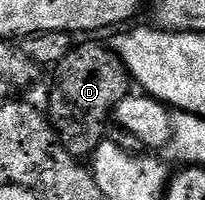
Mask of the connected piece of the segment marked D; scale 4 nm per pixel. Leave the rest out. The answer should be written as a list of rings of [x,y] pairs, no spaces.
[[[90,41],[74,45],[53,68],[54,84],[50,87],[48,110],[50,124],[54,126],[64,149],[68,149],[68,153],[75,155],[79,161],[93,156],[107,134],[107,123],[114,106],[132,91],[132,80],[126,73],[126,66],[113,50],[107,44],[105,47],[102,43],[86,42]]]

